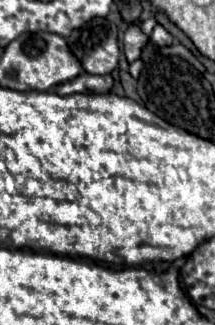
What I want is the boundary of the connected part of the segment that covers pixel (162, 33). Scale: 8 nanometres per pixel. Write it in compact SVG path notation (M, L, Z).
M157 24L157 26L153 28L151 40L153 40L155 44L161 44L161 46L169 46L169 44L173 44L173 36L171 36L161 24Z

